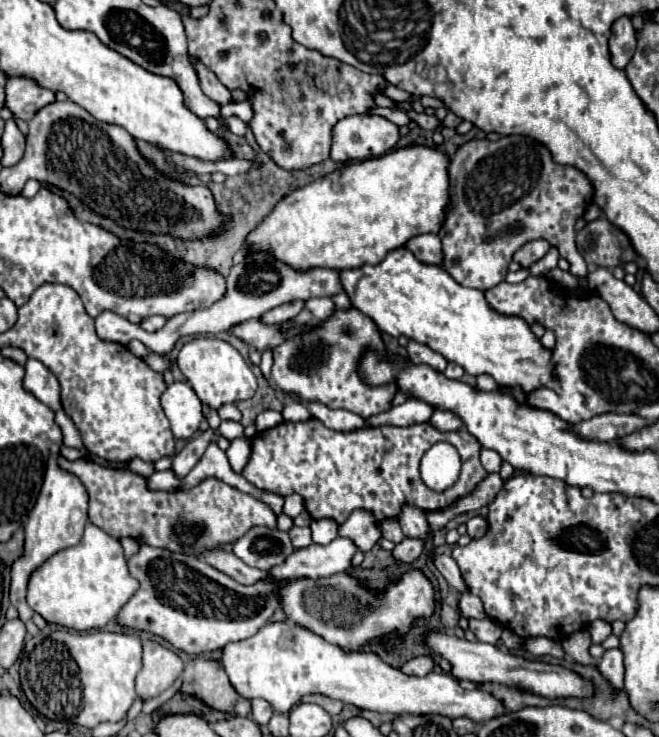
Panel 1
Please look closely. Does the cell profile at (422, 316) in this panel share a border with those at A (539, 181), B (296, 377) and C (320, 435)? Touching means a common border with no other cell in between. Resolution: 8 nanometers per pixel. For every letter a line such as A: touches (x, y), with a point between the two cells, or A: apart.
A: touches (458, 282)
B: touches (367, 316)
C: apart

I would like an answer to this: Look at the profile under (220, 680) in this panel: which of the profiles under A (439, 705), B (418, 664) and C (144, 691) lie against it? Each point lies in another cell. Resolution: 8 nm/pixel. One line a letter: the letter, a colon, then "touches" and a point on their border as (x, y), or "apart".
A: touches (231, 682)
B: apart
C: touches (183, 668)

